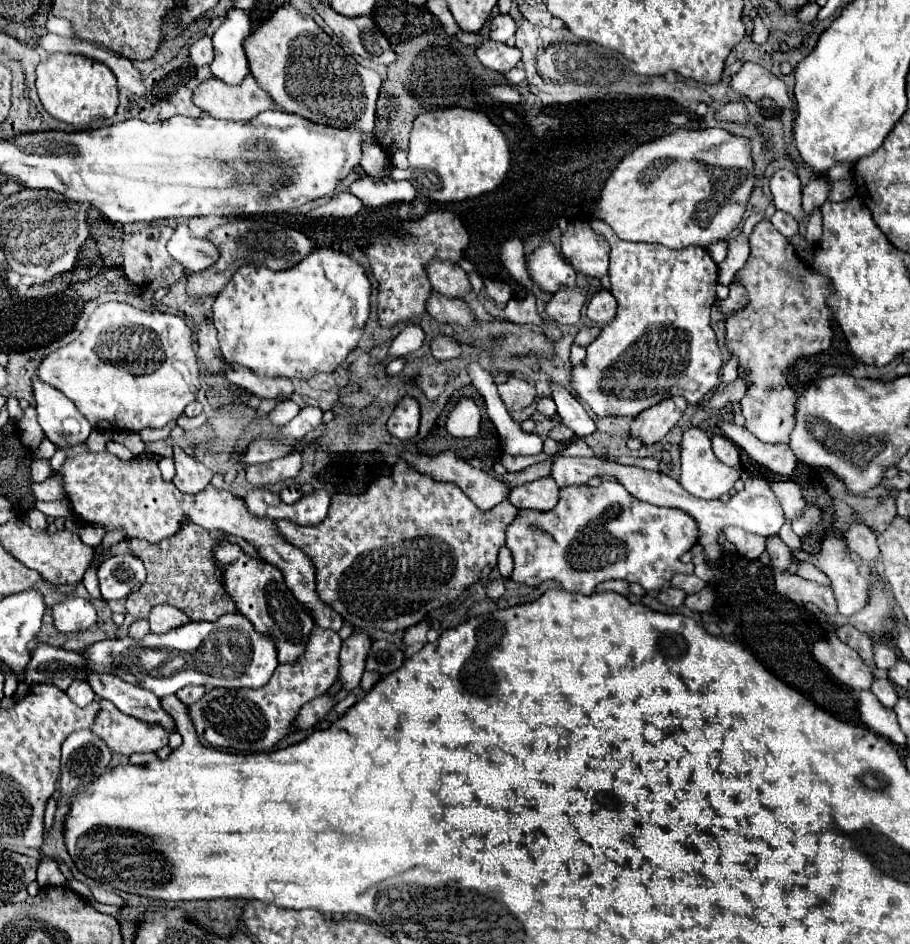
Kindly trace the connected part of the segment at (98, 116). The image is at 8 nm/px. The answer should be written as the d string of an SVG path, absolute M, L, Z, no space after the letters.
M50 54L46 62L40 62L36 66L36 88L44 110L52 118L72 126L88 126L92 120L108 120L116 114L118 108L118 86L114 74L104 64L78 54Z

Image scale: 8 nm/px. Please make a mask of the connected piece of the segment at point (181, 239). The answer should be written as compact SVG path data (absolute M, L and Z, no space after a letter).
M180 224L174 236L168 240L168 254L178 260L186 270L200 272L216 262L218 248L204 238L190 236L188 226Z

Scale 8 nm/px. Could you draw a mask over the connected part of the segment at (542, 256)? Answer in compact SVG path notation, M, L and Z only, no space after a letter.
M552 244L540 246L534 254L526 258L528 272L536 284L546 292L558 292L560 288L576 286L576 272L566 264Z

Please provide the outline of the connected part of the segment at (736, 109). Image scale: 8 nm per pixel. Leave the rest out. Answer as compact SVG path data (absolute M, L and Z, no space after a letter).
M740 103L724 105L719 109L715 117L719 121L750 122L750 116L745 106Z

